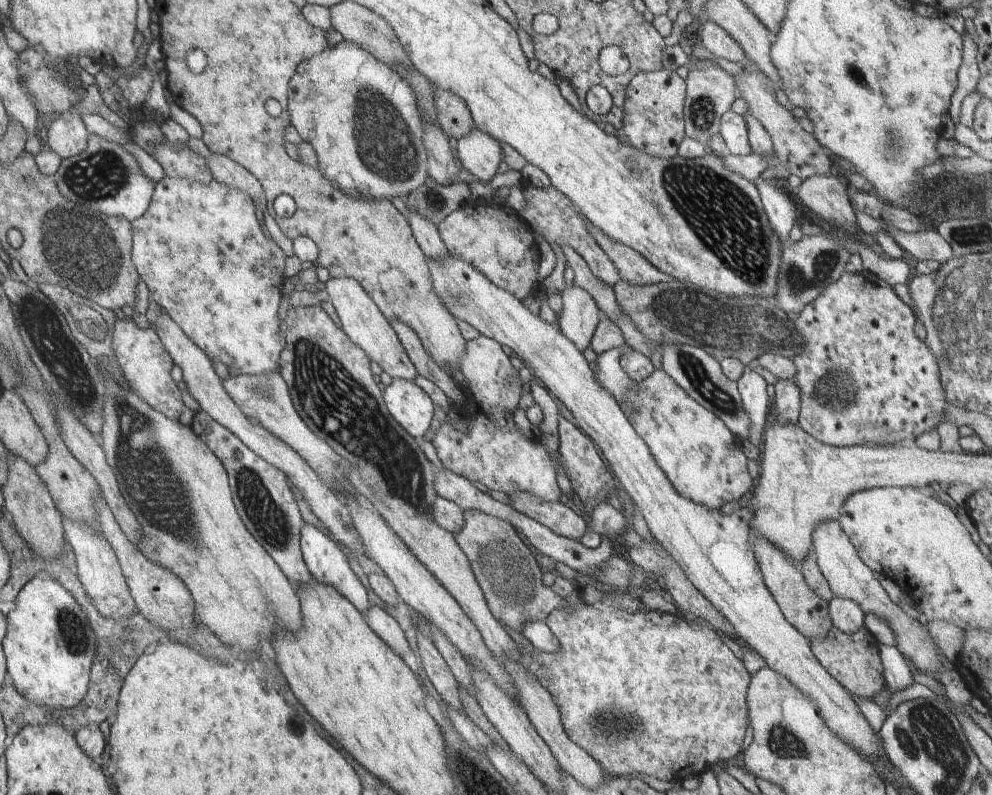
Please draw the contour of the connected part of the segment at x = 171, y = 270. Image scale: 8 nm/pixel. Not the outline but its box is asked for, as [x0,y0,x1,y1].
[131,175,286,375]

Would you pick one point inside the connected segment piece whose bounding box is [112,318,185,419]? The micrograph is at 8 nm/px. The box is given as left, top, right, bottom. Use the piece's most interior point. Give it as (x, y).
(139, 352)

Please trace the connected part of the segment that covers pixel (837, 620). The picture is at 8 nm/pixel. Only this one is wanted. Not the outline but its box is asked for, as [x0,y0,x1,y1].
[829,596,866,634]

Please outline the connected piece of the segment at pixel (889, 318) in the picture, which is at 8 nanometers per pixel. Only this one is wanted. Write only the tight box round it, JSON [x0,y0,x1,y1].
[793,271,949,447]

